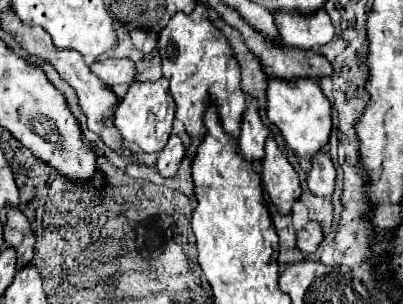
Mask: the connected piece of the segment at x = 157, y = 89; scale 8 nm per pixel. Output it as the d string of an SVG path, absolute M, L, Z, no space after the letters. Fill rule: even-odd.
M161 77L159 81L133 81L115 109L113 125L119 129L125 141L135 143L145 153L157 153L165 147L171 135L173 117L175 117L175 103L169 93L169 81Z

